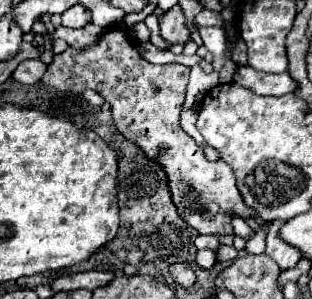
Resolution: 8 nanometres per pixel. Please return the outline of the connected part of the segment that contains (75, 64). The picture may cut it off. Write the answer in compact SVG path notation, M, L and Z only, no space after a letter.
M112 26L94 46L56 54L42 82L60 92L80 94L80 90L86 88L96 90L110 104L112 120L122 136L134 142L150 160L162 166L178 216L196 228L198 234L234 234L232 216L240 216L244 220L254 218L256 224L268 226L252 208L244 204L242 194L236 188L232 168L222 160L208 162L204 150L180 128L188 74L190 68L182 64L156 66L146 62L138 54L138 44L128 40L122 30Z

